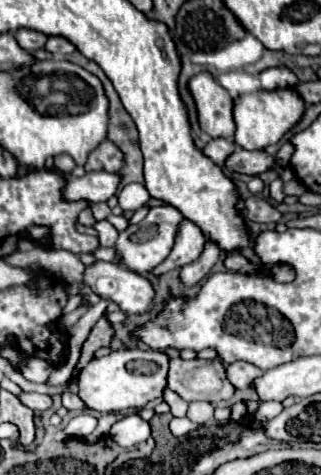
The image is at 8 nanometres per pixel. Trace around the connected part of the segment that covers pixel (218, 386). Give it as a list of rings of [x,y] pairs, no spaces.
[[[171,359],[169,389],[187,403],[221,403],[235,395],[231,381],[225,377],[225,365],[221,359]]]

